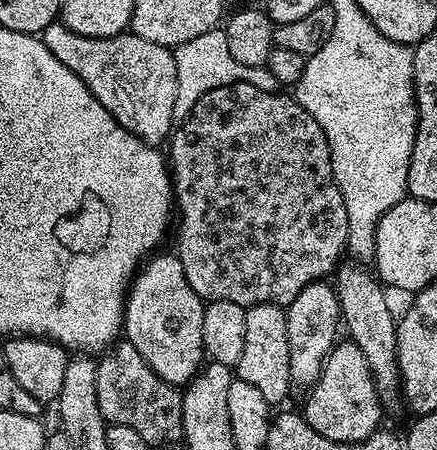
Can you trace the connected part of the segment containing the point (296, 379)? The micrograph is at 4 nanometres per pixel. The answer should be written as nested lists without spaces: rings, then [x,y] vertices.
[[[328,280],[306,284],[286,307],[286,341],[290,344],[290,391],[293,395],[307,395],[319,380],[333,346],[337,345],[339,330],[341,333],[342,319],[335,285]]]

